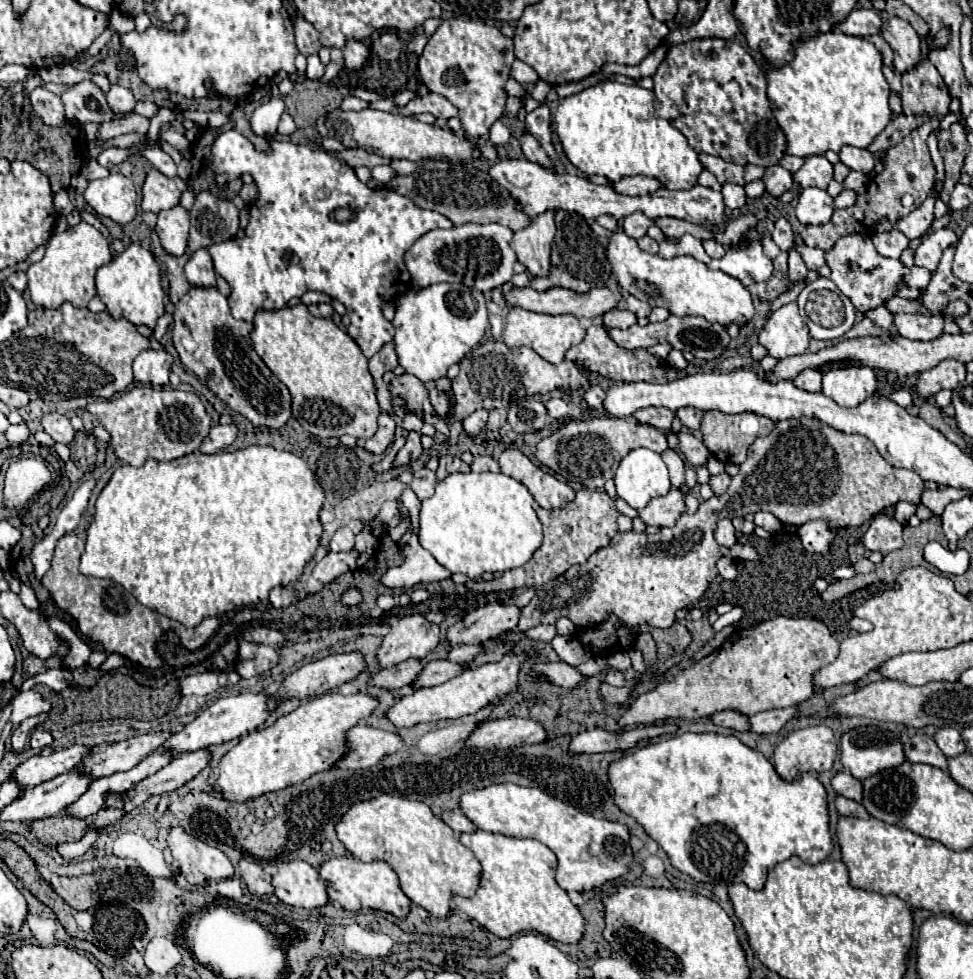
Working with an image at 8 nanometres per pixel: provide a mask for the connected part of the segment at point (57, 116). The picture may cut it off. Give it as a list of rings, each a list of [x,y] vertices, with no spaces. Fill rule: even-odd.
[[[37,87],[30,93],[30,101],[33,110],[40,115],[40,119],[46,125],[60,127],[66,123],[64,105],[60,96],[43,87]]]

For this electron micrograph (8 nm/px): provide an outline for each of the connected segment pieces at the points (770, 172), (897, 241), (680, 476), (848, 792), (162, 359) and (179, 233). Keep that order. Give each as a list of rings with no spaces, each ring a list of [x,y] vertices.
[[[776,165],[776,167],[770,167],[766,169],[764,173],[764,183],[766,183],[766,191],[774,197],[780,197],[784,191],[790,191],[792,189],[792,173],[786,171],[784,167]]]
[[[890,231],[890,233],[874,233],[872,235],[872,241],[874,241],[874,245],[876,245],[876,249],[878,249],[878,253],[880,255],[884,255],[884,257],[894,257],[894,259],[898,259],[900,257],[900,253],[908,247],[908,239],[906,239],[906,235],[904,233],[900,233],[900,231]]]
[[[672,449],[664,451],[664,453],[662,453],[662,459],[664,459],[664,463],[666,463],[668,471],[670,471],[672,487],[676,487],[676,489],[684,487],[684,471],[686,471],[684,459],[682,459],[676,451],[672,451]]]
[[[840,771],[834,775],[832,779],[832,787],[838,795],[852,799],[852,801],[862,801],[862,781],[858,781],[856,777],[848,775],[848,771]]]
[[[146,349],[134,359],[134,381],[140,385],[164,387],[168,385],[172,355],[168,351]]]
[[[176,205],[168,211],[158,213],[158,223],[154,231],[158,233],[158,239],[164,251],[174,257],[180,257],[186,253],[188,227],[190,227],[188,211],[182,205]]]

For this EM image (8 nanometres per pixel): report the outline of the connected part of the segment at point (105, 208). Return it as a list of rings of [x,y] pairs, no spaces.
[[[110,173],[106,179],[96,179],[88,183],[84,191],[84,199],[98,215],[110,217],[120,225],[130,223],[136,217],[136,197],[132,179],[122,173]]]

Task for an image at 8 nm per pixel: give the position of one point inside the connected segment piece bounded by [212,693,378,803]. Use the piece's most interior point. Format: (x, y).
(311, 739)

